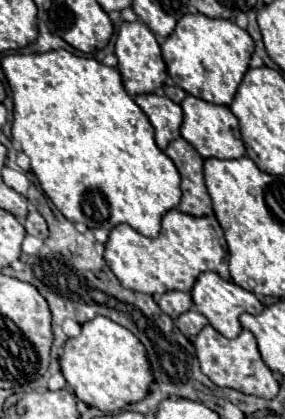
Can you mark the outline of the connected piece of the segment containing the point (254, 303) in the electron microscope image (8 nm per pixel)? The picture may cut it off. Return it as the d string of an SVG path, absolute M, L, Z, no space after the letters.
M202 272L198 276L198 280L196 280L194 288L192 288L192 300L194 300L196 310L208 318L208 322L212 324L212 328L216 332L220 332L222 336L230 338L230 340L238 338L240 332L242 332L242 326L240 326L240 320L238 320L240 314L244 314L244 312L248 312L248 314L260 314L260 310L264 310L262 304L258 302L258 298L252 292L240 288L234 282L222 280L214 272Z

